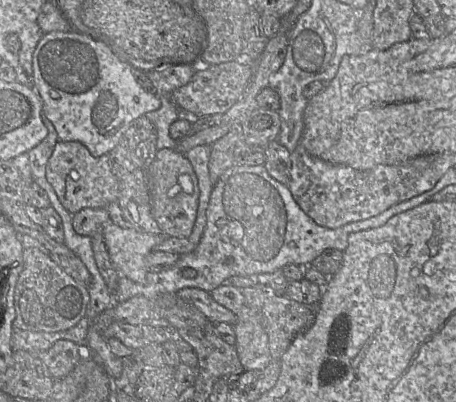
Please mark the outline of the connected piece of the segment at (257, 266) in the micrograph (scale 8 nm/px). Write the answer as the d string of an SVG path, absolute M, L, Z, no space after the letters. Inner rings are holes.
M43 113L42 120L48 129L48 135L27 152L31 176L47 192L51 206L62 219L64 244L83 261L91 275L88 287L90 302L86 311L90 326L86 346L100 365L101 361L117 357L111 352L107 340L98 331L98 315L111 307L114 302L124 302L138 295L154 301L163 294L177 293L186 287L199 287L210 293L225 282L238 288L254 286L258 284L256 276L259 274L273 272L292 263L311 265L327 249L344 252L348 247L348 237L351 233L378 228L385 225L393 216L419 206L416 196L390 207L377 216L329 229L315 223L294 200L289 187L274 179L265 165L236 163L227 169L214 184L209 175L212 145L199 145L184 154L194 168L200 190L197 218L192 233L187 238L197 247L193 252L180 254L175 265L159 272L149 272L145 284L135 283L119 275L116 291L111 293L98 269L91 237L80 235L74 230L73 215L63 206L53 186L47 180L46 166L59 138L54 125ZM185 268L195 269L196 277L185 277L183 275Z

